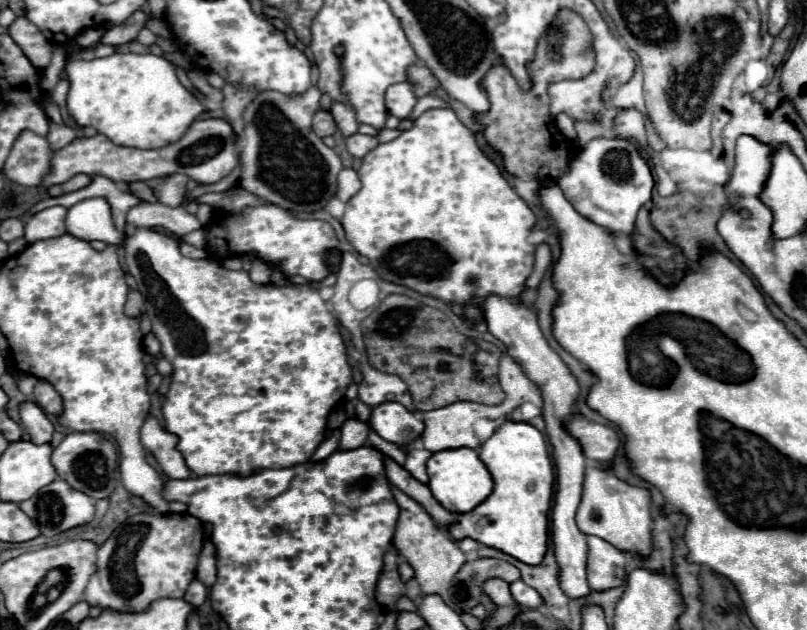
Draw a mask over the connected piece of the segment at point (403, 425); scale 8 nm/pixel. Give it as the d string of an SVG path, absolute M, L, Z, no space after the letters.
M384 403L372 409L370 427L386 441L398 443L398 447L414 443L422 431L424 423L412 411L400 403Z

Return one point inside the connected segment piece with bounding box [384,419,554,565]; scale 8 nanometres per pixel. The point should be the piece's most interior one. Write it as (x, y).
(514, 519)

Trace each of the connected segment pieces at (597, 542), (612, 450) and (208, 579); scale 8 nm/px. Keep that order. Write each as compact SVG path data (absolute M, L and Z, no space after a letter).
M588 535L588 585L594 591L604 591L624 583L626 551L616 549L612 543Z
M574 417L572 421L568 421L568 431L582 443L584 455L592 461L598 461L600 465L612 463L618 455L620 435L608 425Z
M212 541L204 543L198 571L196 571L196 579L200 579L206 587L212 587L216 581L216 549L214 549Z

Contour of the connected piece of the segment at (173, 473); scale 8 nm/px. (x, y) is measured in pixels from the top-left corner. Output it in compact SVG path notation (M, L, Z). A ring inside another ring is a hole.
M152 415L146 417L142 429L140 429L140 441L142 445L154 455L160 469L170 479L188 479L190 469L184 463L182 453L178 451L178 437L170 431L166 431L160 421Z

